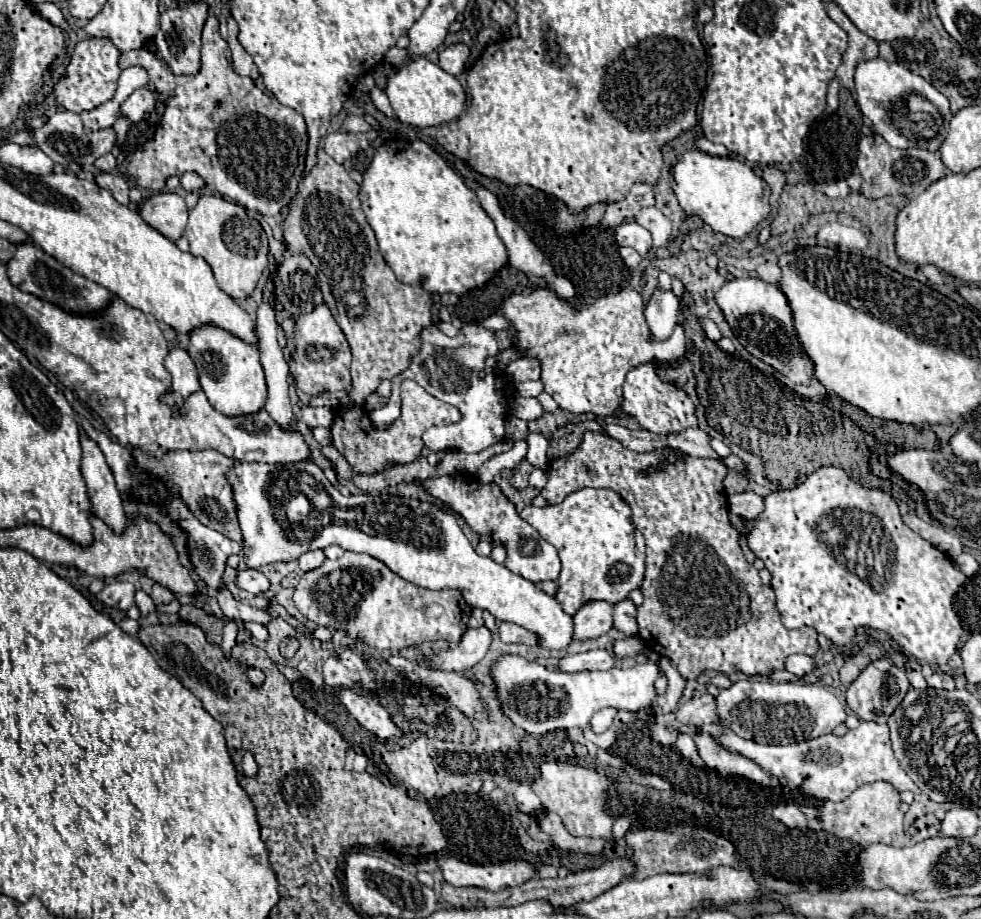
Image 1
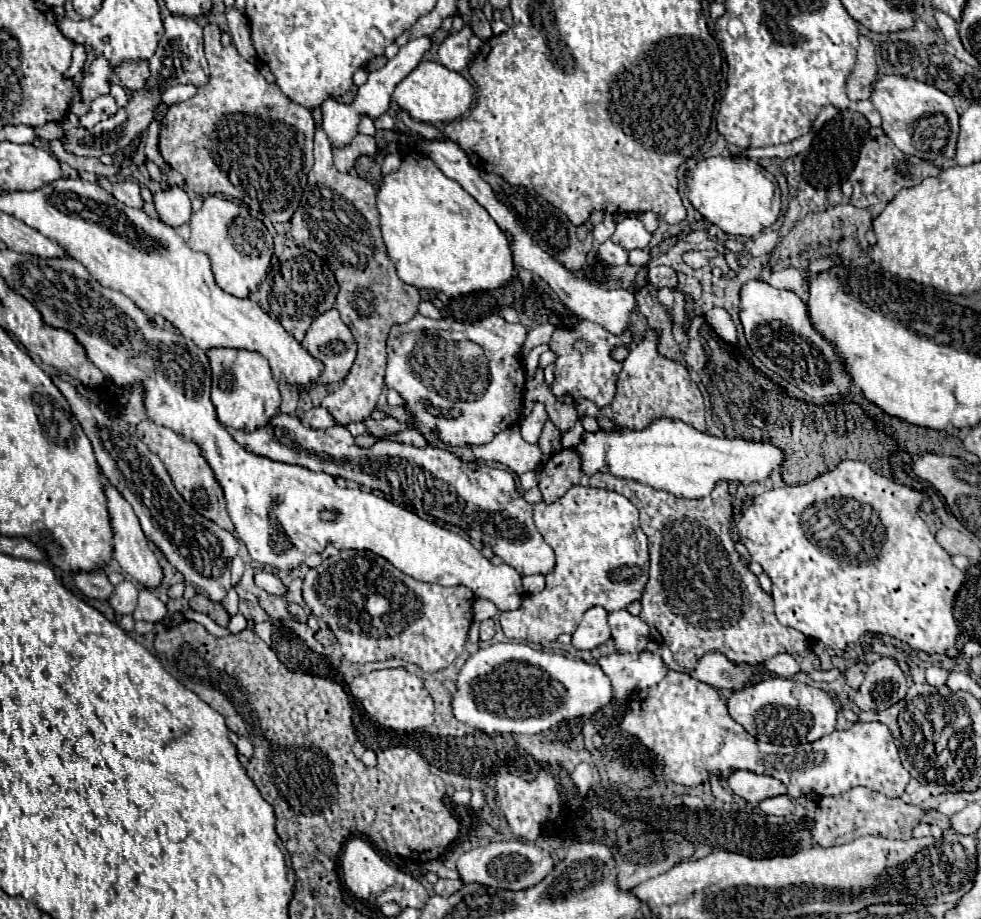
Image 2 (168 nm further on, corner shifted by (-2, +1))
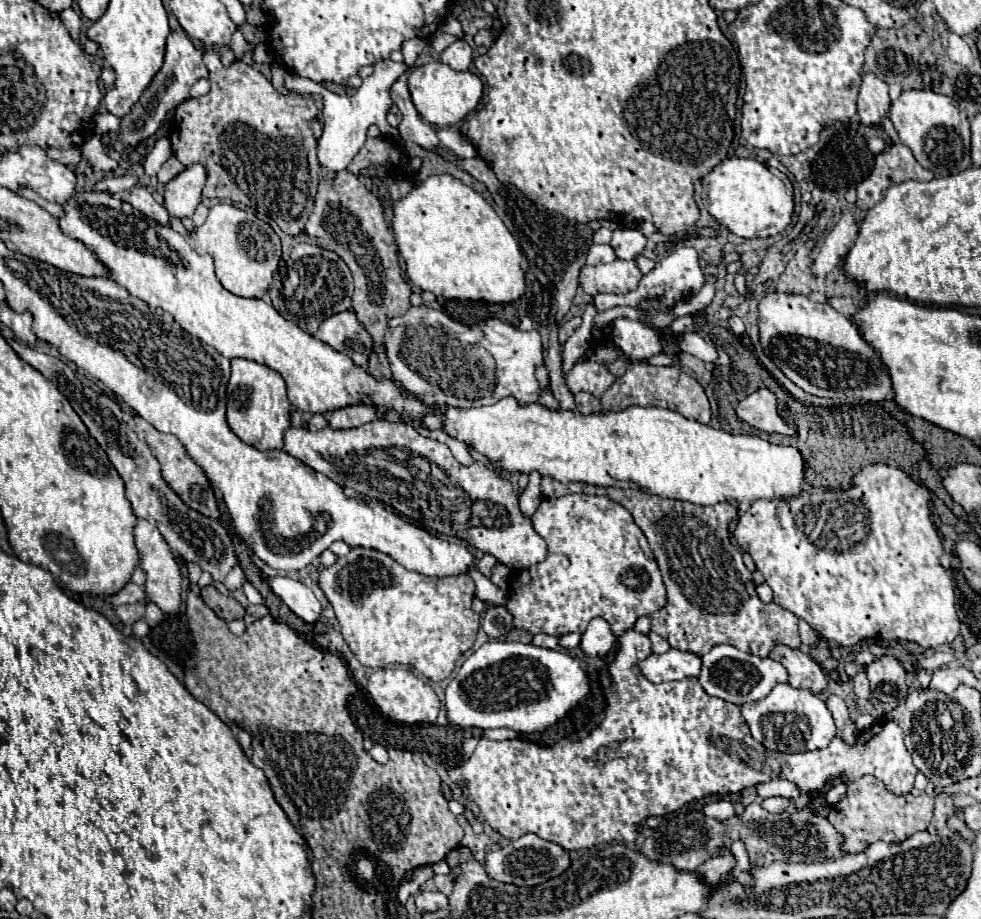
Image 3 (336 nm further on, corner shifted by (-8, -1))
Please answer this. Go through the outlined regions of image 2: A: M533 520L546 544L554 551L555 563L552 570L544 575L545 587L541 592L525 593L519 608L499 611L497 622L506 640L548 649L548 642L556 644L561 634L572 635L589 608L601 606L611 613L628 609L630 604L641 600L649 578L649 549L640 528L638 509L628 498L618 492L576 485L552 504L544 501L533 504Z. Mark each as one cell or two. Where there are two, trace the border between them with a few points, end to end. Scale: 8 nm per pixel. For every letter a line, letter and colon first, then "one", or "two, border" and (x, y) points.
A: one

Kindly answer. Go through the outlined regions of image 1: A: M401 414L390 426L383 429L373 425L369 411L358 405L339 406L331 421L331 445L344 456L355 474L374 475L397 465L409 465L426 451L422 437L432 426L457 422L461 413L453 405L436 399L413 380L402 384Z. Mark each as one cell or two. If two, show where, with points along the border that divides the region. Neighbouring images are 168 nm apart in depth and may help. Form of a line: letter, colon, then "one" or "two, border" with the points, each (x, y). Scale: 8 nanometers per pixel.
A: one

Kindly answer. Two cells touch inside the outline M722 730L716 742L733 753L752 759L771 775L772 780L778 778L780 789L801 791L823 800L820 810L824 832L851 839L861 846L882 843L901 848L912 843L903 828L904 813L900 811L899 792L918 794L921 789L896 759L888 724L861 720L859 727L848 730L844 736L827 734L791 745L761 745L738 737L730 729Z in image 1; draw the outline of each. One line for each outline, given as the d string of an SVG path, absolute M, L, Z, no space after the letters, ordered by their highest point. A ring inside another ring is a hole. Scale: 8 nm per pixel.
M861 720L859 727L848 730L844 736L827 734L791 745L761 745L753 740L738 737L730 729L722 730L722 735L716 738L716 742L733 753L741 753L752 759L763 771L771 775L772 780L776 781L778 778L780 789L784 787L791 791L797 790L807 796L834 802L844 801L862 785L875 781L891 783L898 792L921 792L894 755L888 724Z
M875 781L862 785L844 801L825 800L821 806L823 831L842 839L851 839L861 846L882 843L892 847L905 847L912 843L903 828L904 813L900 811L900 794L891 783Z

